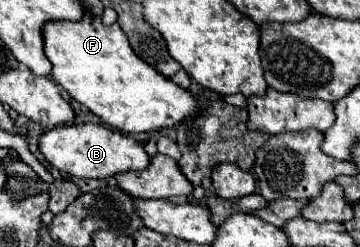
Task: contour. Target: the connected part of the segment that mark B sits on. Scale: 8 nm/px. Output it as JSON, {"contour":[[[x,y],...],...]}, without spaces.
{"contour":[[[102,124],[56,126],[40,136],[40,152],[54,168],[76,178],[108,178],[130,170],[144,170],[150,166],[150,156],[140,142]]]}

